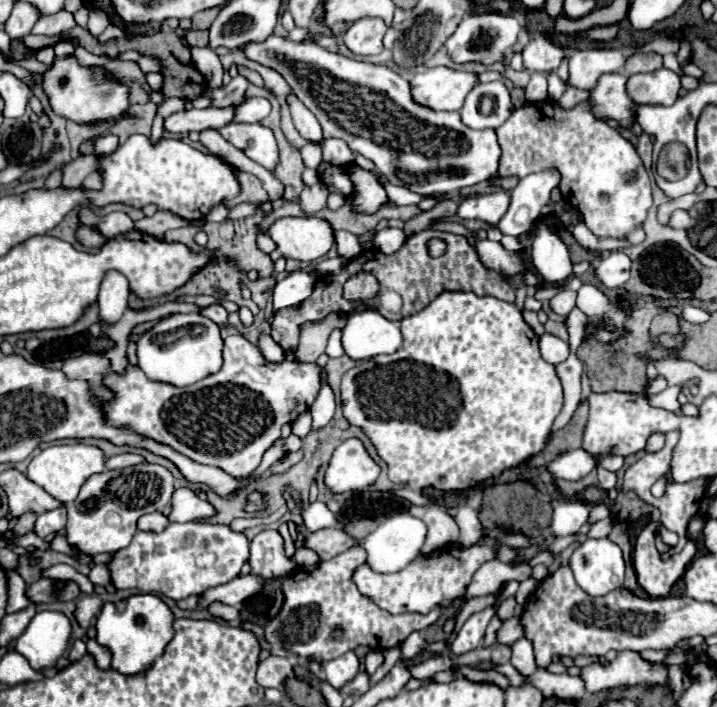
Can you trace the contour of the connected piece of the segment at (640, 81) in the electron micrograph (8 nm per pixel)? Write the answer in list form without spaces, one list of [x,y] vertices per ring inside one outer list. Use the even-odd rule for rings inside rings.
[[[660,68],[648,74],[630,76],[628,92],[636,104],[662,104],[670,106],[678,98],[680,76],[668,68]]]

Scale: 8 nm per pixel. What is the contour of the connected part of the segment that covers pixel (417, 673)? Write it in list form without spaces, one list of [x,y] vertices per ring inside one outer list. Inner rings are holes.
[[[438,654],[438,656],[430,656],[430,658],[424,660],[424,662],[418,662],[418,664],[410,666],[410,674],[412,674],[414,678],[430,678],[430,676],[434,676],[436,672],[450,670],[452,664],[454,664],[454,658],[444,656],[444,654]]]

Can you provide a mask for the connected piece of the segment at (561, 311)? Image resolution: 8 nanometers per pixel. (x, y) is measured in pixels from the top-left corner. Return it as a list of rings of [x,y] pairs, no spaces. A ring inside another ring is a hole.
[[[568,288],[550,298],[550,308],[558,316],[568,316],[574,306],[576,306],[576,292],[572,292]]]

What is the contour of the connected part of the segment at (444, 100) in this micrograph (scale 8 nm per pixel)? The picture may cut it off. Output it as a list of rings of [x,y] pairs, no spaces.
[[[444,66],[418,70],[410,82],[414,100],[434,110],[460,110],[466,94],[476,84],[478,74]]]

